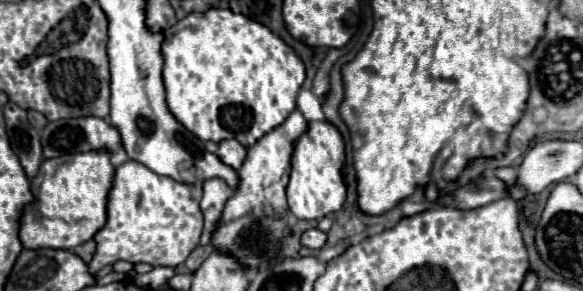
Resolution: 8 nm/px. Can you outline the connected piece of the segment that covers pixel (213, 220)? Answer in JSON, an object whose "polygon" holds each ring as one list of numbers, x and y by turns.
{"polygon":[[219,178,205,180,203,184,203,198,201,198,201,212,205,218,205,228,201,234,201,244,211,244,213,232,219,228,221,212,225,210,227,200,233,196,233,190]]}

